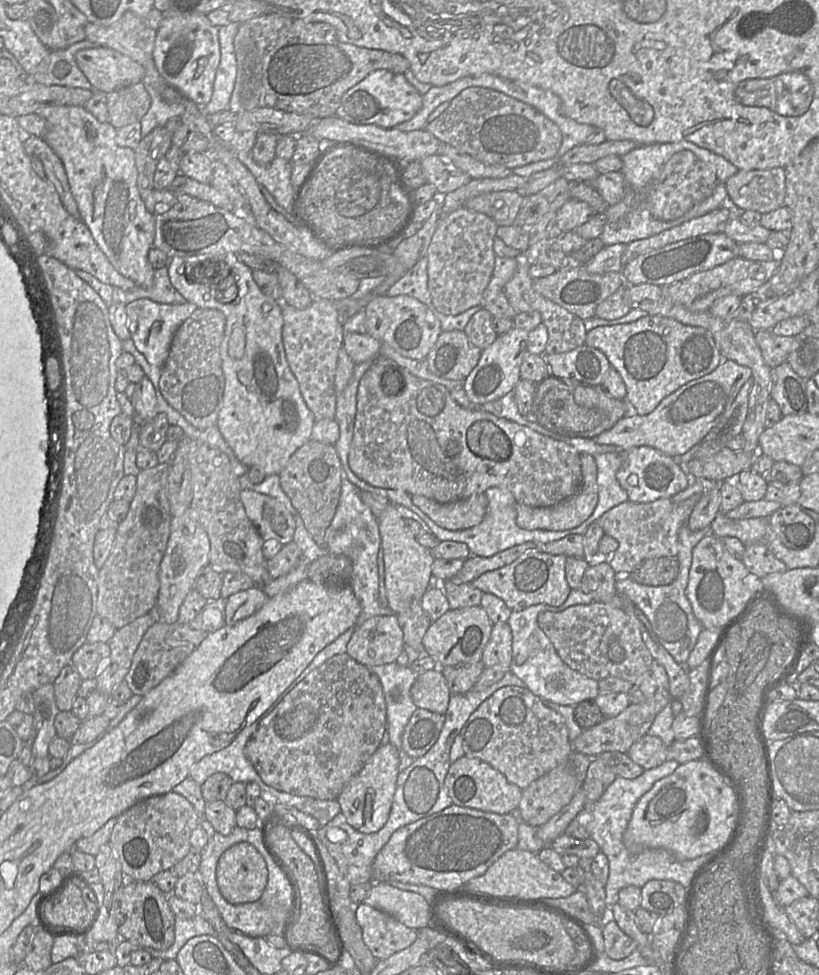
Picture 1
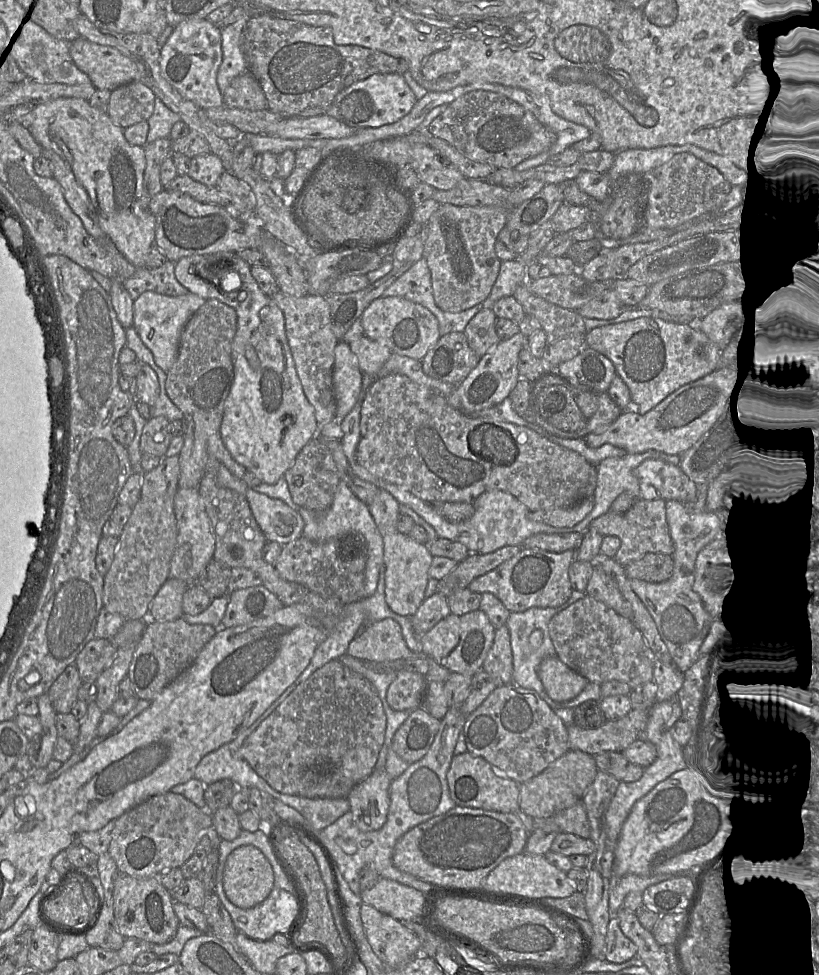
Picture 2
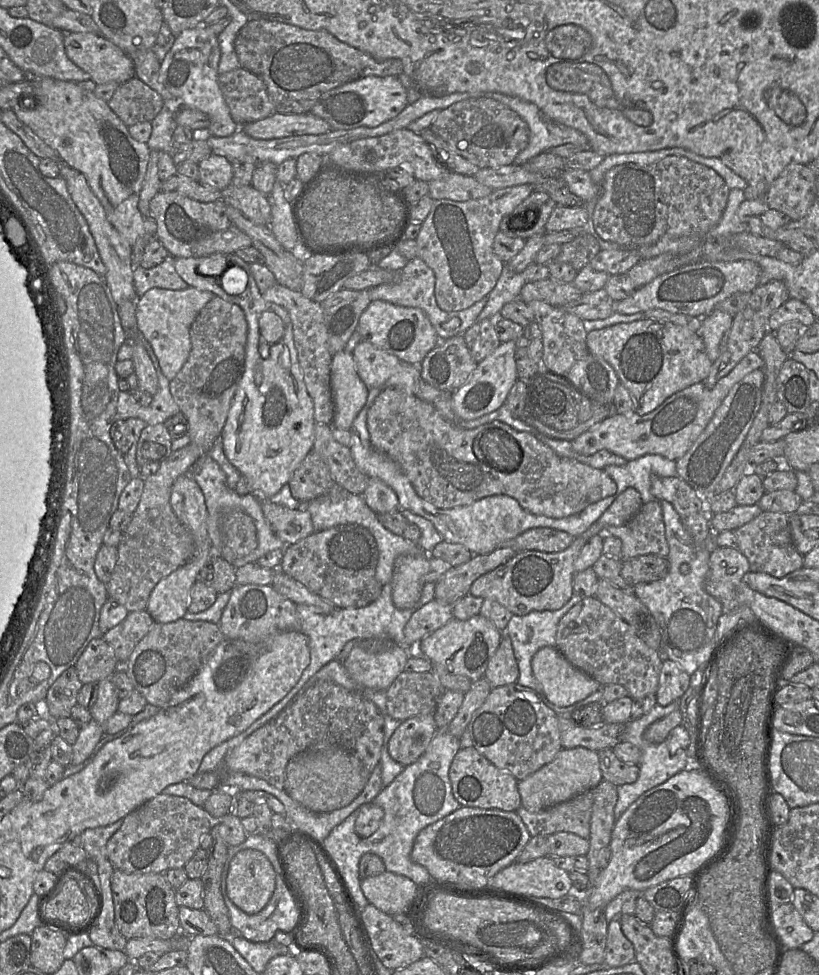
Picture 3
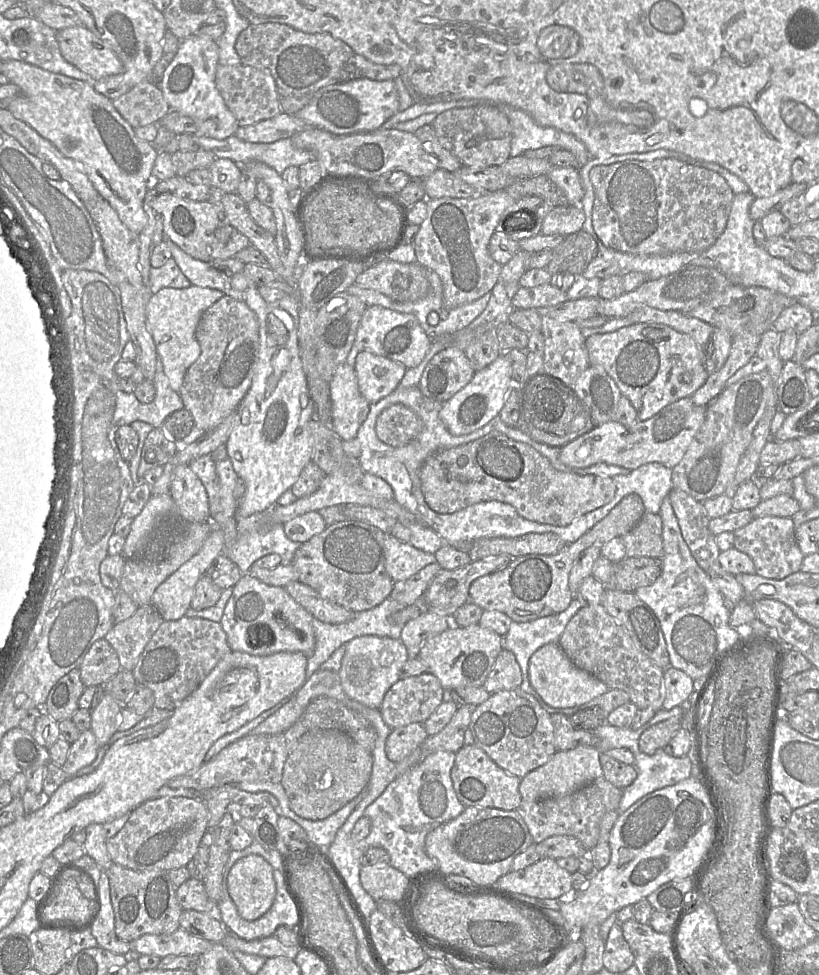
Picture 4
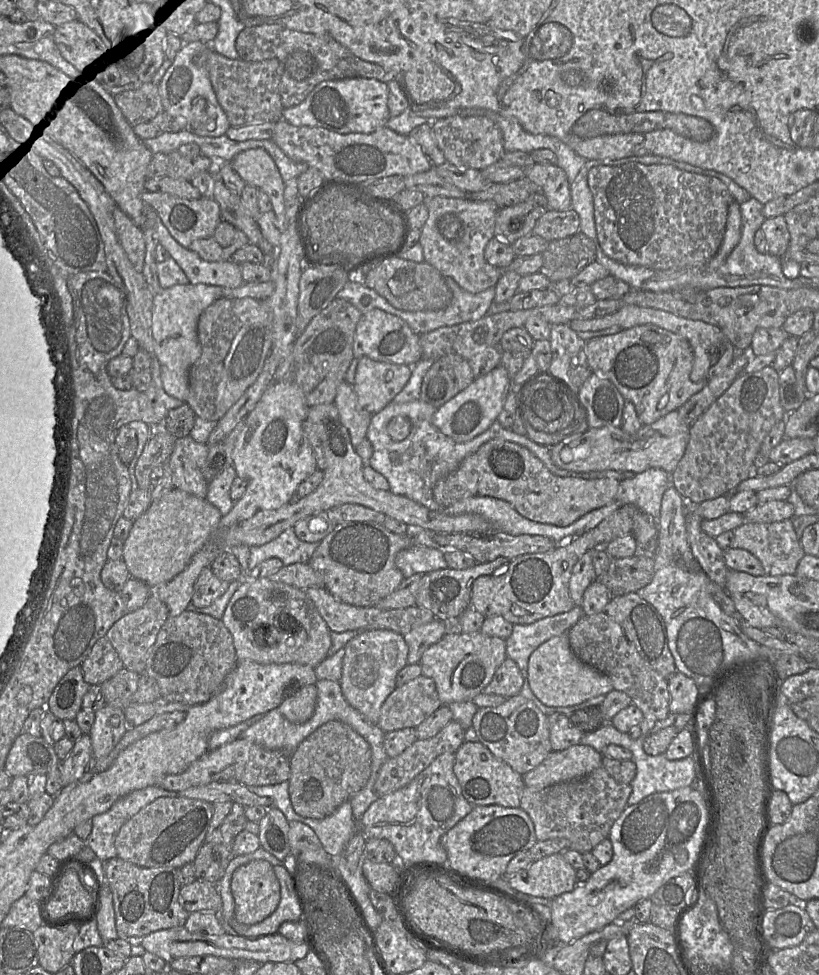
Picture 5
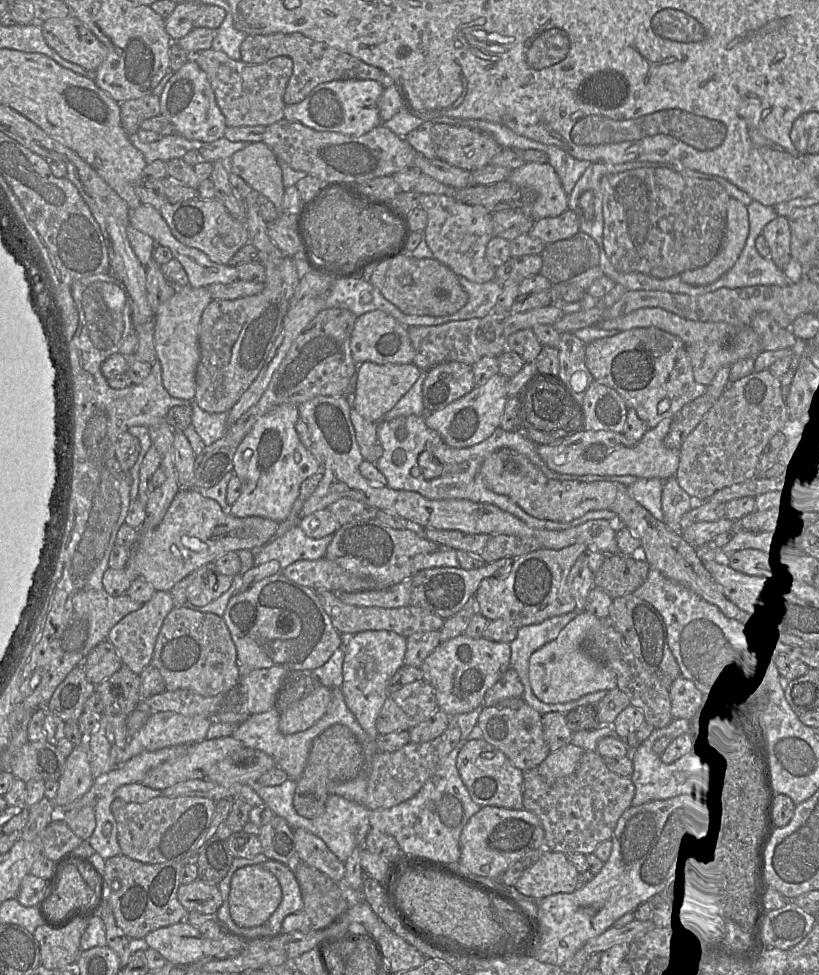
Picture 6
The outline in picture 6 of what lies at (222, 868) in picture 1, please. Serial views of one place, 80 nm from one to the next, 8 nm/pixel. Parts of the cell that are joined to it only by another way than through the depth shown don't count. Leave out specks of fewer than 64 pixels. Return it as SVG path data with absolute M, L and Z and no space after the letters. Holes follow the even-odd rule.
M260 864L244 866L234 873L229 894L230 915L242 928L253 928L264 924L278 908L282 890L275 875Z

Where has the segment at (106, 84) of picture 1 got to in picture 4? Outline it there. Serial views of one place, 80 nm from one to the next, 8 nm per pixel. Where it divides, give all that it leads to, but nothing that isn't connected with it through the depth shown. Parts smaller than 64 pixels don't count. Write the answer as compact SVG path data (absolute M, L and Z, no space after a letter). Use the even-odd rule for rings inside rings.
M84 25L61 29L56 38L62 56L94 80L123 71L117 54Z

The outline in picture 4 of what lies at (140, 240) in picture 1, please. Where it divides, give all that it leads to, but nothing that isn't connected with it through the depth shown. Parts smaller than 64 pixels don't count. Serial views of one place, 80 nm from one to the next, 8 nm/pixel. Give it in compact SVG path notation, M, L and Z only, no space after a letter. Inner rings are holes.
M3 60L2 71L8 77L9 83L17 85L20 89L20 94L8 106L13 115L52 142L63 155L74 160L101 197L117 212L122 223L130 231L140 235L147 224L143 202L153 181L152 168L158 153L154 146L139 139L134 128L115 109L112 100L96 92L88 82L19 60Z

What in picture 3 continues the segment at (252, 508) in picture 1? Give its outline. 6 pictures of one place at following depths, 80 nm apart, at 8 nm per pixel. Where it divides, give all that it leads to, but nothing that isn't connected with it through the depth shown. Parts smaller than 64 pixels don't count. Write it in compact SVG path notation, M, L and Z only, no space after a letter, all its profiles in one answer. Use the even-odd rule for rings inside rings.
M260 498L260 505L272 530L286 545L295 544L315 532L306 510L289 509L267 498Z

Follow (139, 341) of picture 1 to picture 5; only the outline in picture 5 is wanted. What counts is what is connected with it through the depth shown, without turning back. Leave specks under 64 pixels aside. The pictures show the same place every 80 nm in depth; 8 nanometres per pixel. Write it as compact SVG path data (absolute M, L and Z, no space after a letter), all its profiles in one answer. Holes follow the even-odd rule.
M189 283L162 289L153 298L151 319L153 356L161 366L164 390L168 395L183 402L189 394L189 370L201 355L197 333L199 317L203 310L223 296L223 289L214 285Z

